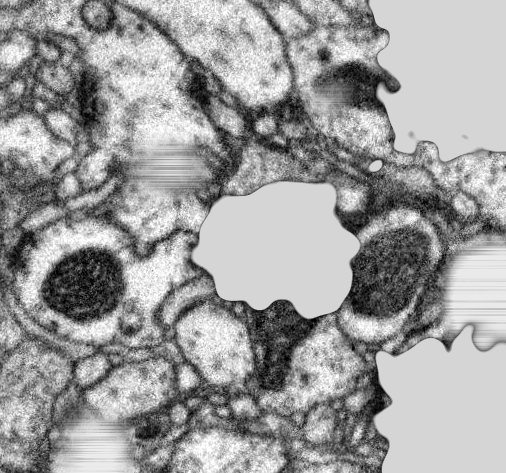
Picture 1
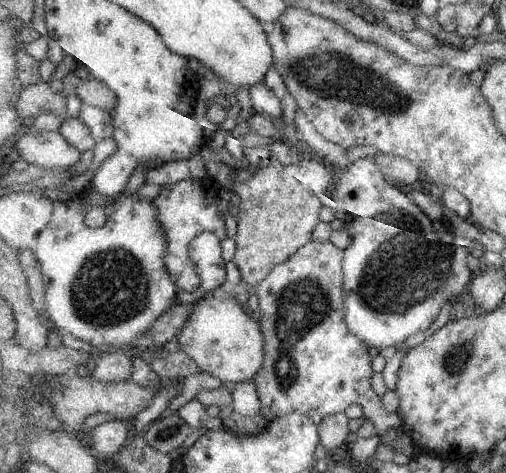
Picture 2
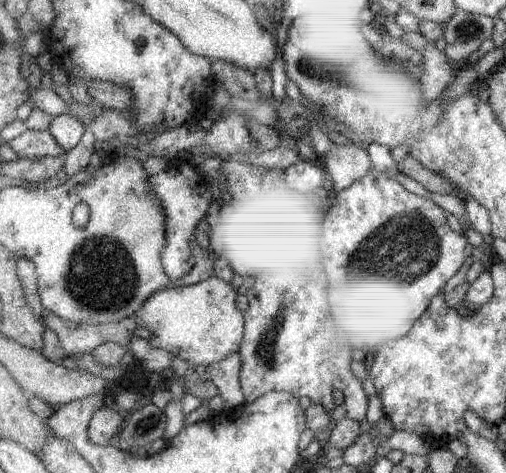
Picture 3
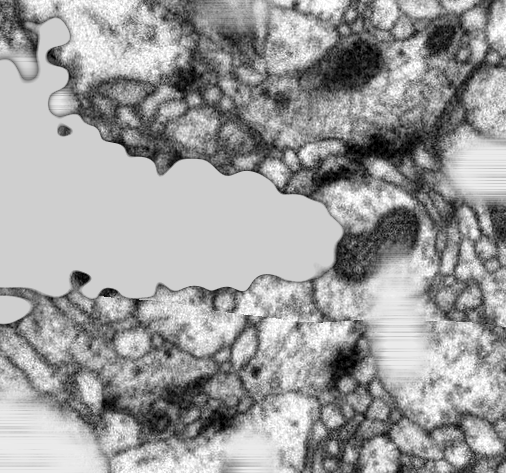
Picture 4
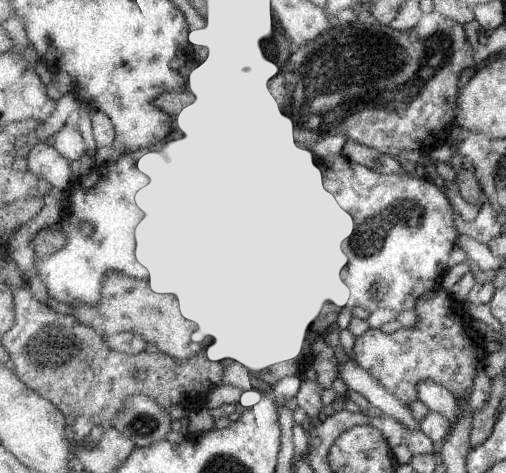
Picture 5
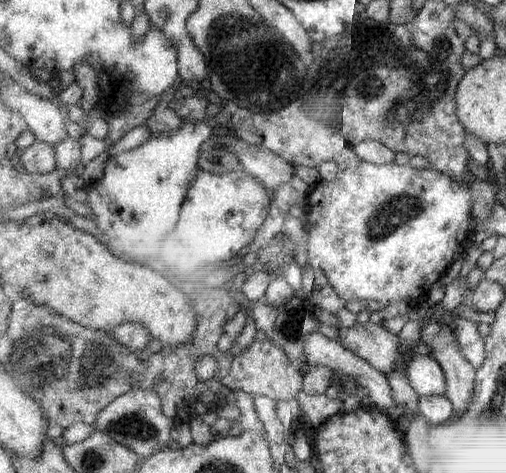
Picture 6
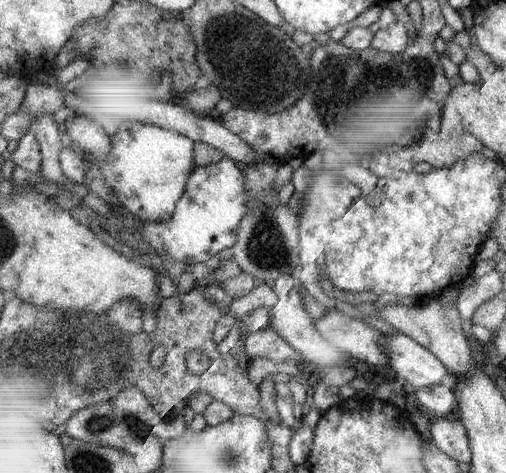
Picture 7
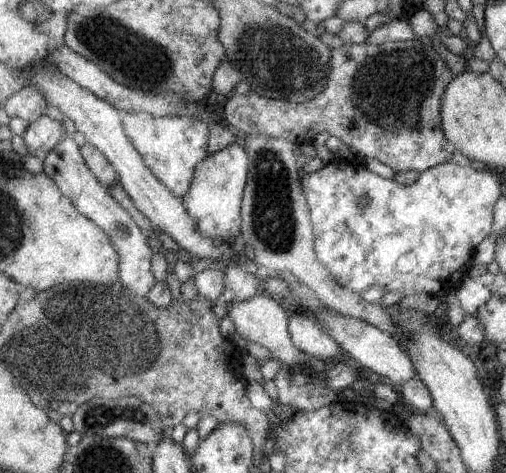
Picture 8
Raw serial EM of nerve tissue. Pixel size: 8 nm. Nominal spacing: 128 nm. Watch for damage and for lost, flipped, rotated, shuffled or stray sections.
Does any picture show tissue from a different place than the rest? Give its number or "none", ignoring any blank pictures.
none

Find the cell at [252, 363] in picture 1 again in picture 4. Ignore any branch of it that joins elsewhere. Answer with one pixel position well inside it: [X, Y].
[201, 319]

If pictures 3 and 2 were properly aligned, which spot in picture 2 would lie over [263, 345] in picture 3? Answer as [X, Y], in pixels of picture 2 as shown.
[278, 352]

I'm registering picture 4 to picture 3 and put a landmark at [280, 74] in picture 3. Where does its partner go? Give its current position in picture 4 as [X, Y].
[264, 72]

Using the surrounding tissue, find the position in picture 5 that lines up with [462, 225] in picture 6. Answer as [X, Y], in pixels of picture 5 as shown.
[458, 229]

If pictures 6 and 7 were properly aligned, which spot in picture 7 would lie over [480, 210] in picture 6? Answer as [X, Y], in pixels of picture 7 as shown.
[489, 215]

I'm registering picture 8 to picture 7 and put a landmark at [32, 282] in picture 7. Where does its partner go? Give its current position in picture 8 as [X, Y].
[42, 272]

